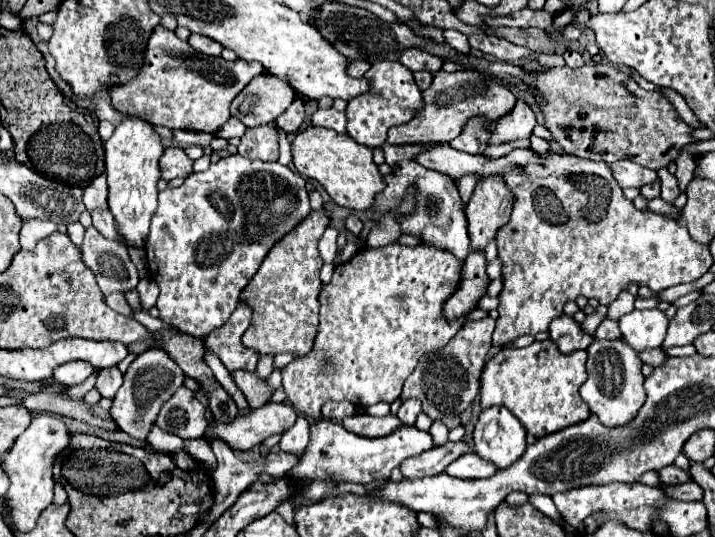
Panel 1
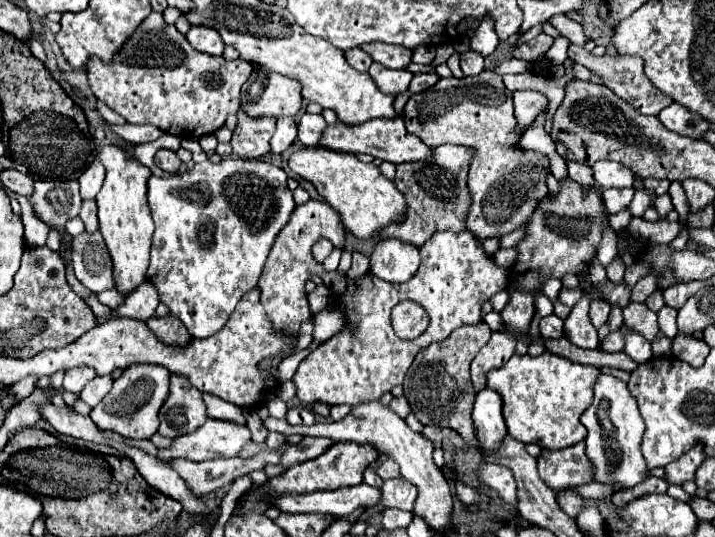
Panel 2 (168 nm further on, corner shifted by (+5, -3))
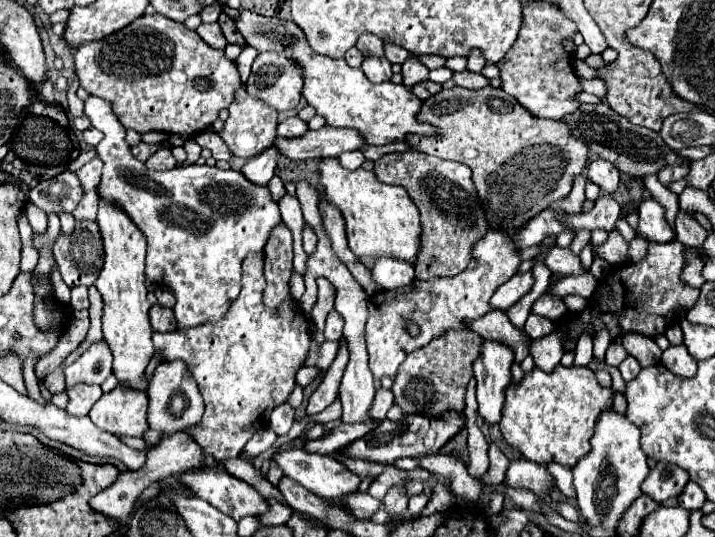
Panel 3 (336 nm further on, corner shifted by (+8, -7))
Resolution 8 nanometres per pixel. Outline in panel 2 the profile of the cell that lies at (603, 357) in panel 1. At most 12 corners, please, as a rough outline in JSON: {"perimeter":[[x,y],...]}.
{"perimeter":[[601,373],[583,413],[593,481],[645,481],[645,423],[623,381]]}

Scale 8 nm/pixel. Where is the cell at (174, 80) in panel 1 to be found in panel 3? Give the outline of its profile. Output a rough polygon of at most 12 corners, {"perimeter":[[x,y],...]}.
{"perimeter":[[160,13],[80,45],[80,87],[138,133],[194,139],[238,67]]}

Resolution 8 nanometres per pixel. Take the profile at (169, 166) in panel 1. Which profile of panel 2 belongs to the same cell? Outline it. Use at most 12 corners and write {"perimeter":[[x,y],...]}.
{"perimeter":[[159,149],[155,165],[167,173],[181,169],[175,151]]}

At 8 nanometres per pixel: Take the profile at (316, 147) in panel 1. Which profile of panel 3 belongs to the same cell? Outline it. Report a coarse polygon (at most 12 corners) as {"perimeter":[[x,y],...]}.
{"perimeter":[[318,163],[356,257],[416,261],[420,215],[374,171]]}

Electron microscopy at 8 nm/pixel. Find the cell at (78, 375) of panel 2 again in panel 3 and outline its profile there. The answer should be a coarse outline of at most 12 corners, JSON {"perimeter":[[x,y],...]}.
{"perimeter":[[94,343],[66,367],[66,387],[102,385],[112,373],[112,353]]}

